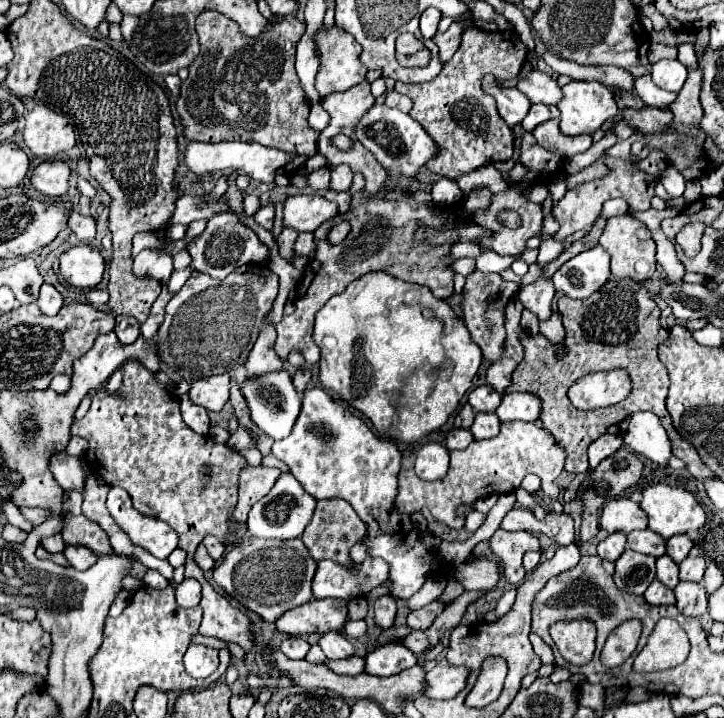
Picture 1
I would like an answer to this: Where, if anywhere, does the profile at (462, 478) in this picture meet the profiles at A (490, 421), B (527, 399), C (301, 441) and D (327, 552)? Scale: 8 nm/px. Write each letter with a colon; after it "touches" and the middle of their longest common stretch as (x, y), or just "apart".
A: touches (492, 436)
B: touches (520, 420)
C: touches (395, 497)
D: apart

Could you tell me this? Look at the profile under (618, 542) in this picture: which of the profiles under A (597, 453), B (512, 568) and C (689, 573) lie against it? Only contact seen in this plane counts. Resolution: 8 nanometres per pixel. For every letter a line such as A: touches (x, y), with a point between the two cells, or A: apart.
A: apart
B: apart
C: apart

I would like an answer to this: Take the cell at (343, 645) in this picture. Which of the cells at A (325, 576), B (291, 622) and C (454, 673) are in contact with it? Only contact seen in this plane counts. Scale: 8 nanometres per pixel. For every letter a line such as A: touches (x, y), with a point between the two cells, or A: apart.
A: apart
B: touches (332, 631)
C: apart

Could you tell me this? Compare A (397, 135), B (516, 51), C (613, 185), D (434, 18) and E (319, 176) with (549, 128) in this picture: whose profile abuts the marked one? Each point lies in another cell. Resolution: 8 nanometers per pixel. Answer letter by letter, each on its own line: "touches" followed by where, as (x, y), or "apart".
A: apart
B: apart
C: apart
D: apart
E: apart

